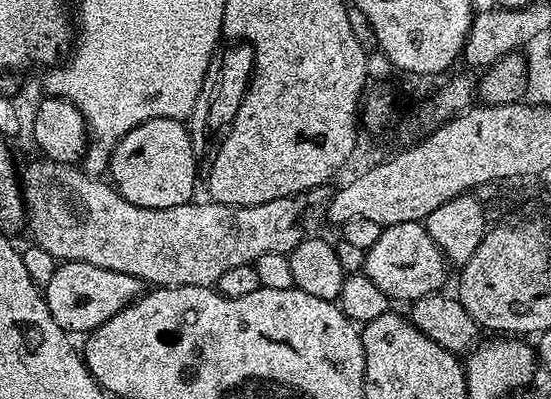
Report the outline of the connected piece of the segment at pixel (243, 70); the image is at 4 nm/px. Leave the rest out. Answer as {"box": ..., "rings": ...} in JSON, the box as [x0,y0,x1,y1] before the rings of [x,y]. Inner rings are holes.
{"box":[188,40,254,155],"rings":[[[234,40],[215,52],[208,64],[208,72],[204,72],[204,84],[200,88],[200,96],[196,96],[196,108],[192,108],[192,116],[188,120],[195,155],[209,155],[222,145],[222,141],[228,136],[230,125],[236,120],[236,112],[240,112],[240,104],[244,100],[246,89],[250,87],[253,72],[254,50],[247,42]]]}

